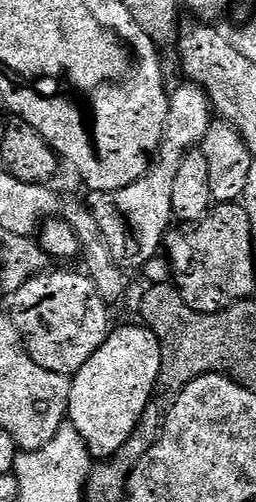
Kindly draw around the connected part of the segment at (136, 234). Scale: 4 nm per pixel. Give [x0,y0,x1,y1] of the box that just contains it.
[93,81,213,273]

